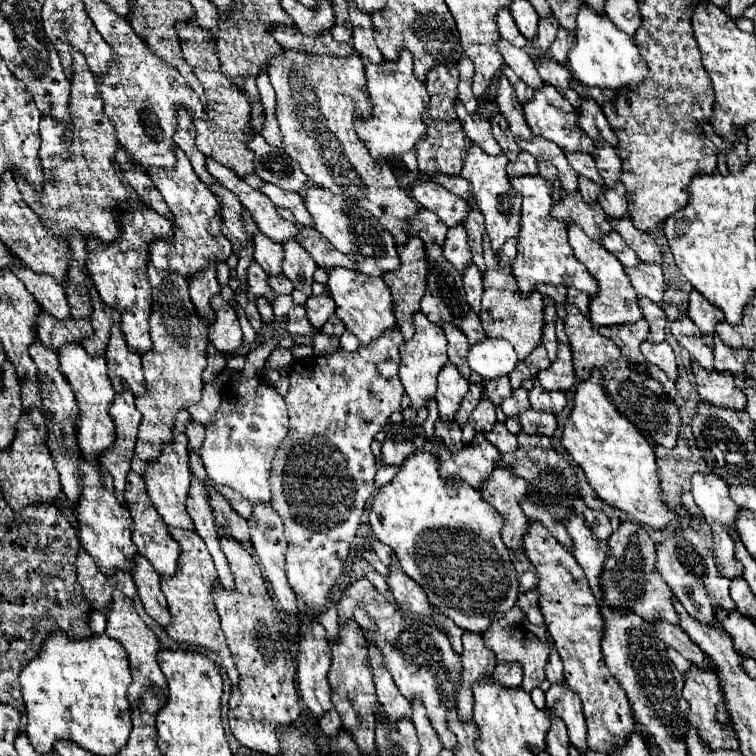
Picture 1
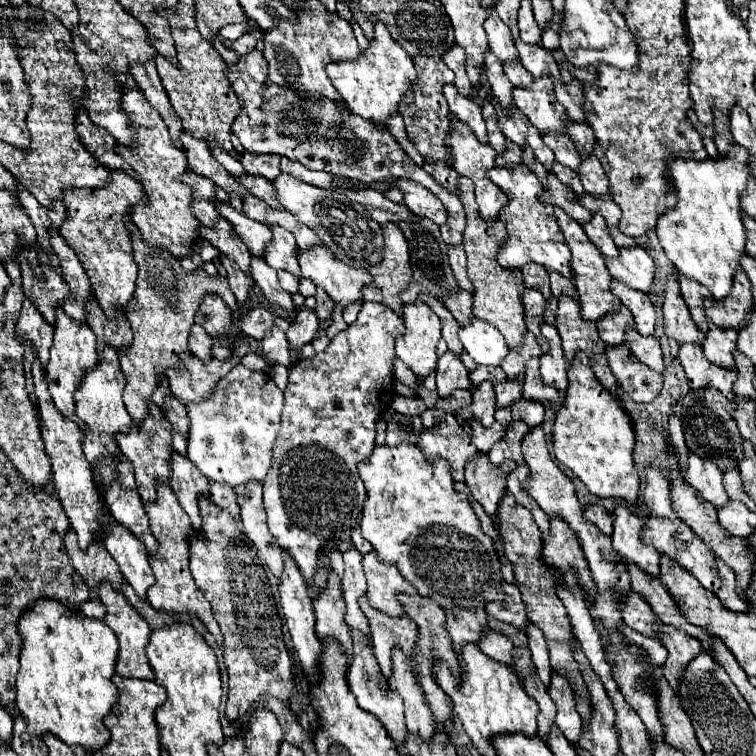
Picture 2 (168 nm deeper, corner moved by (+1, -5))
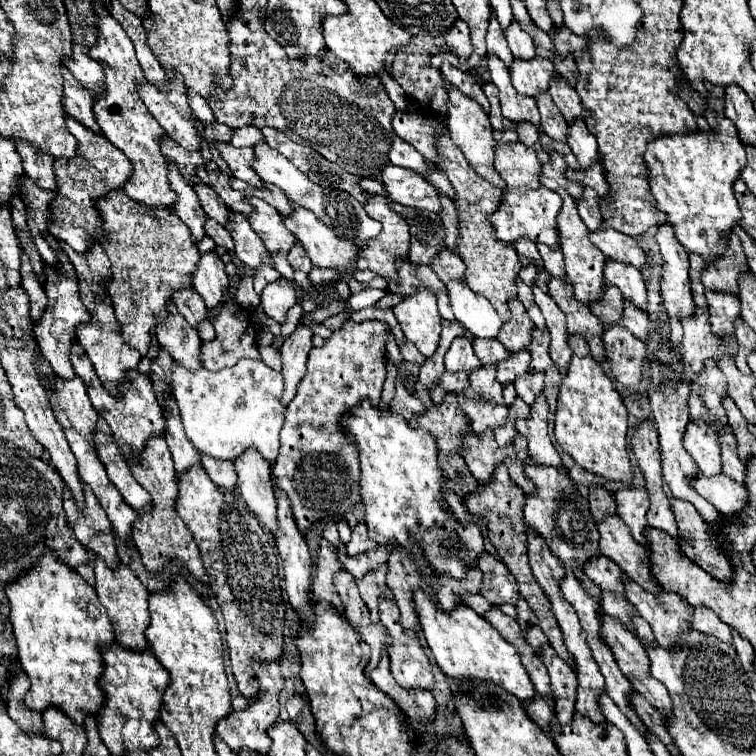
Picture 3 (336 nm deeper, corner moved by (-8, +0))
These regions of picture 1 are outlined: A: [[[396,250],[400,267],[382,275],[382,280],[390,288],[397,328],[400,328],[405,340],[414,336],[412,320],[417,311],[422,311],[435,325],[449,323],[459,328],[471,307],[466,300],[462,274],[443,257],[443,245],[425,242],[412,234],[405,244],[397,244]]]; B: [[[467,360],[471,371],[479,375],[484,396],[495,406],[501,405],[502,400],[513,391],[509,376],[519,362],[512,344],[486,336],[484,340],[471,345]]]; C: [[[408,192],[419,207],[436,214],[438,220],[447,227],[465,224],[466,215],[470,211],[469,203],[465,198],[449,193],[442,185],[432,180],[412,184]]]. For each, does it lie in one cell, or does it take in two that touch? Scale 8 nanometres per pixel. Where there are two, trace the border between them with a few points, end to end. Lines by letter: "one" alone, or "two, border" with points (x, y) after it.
A: two, border (424, 241), (426, 278), (425, 291), (419, 300), (420, 310)
B: two, border (508, 376), (502, 374), (493, 378), (483, 377), (480, 379)
C: one

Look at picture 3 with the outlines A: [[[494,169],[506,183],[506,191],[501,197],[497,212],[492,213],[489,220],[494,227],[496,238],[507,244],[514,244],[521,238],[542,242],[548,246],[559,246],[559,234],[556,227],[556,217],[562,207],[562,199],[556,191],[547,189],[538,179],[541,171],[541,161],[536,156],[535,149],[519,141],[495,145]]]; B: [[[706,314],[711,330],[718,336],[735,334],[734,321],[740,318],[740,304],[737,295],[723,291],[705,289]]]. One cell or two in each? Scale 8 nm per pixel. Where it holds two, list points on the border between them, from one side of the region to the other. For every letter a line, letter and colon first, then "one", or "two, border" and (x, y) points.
A: one
B: one

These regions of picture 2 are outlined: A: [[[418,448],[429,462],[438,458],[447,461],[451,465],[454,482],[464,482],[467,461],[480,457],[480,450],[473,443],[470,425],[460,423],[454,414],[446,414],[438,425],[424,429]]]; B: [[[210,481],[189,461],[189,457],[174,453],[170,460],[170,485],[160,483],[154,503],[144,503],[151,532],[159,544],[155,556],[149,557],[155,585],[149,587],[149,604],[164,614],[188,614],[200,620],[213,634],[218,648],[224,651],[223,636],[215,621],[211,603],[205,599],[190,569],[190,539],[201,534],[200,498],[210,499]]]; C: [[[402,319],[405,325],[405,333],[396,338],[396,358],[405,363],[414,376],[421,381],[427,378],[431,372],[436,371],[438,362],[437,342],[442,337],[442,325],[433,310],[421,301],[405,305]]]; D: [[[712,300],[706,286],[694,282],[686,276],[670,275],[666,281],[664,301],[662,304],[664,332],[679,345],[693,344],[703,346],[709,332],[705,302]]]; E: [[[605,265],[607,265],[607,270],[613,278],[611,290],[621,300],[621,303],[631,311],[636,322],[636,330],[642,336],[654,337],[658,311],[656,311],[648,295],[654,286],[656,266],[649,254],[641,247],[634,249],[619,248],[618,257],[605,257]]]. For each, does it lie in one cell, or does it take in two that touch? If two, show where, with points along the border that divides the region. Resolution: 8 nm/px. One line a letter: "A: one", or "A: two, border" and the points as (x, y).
A: one
B: two, border (170, 485), (169, 487), (177, 503), (188, 516), (190, 524), (197, 533)
C: one
D: two, border (677, 276), (680, 296), (688, 310), (689, 316), (692, 322), (705, 335)
E: two, border (613, 279), (630, 287), (647, 295)

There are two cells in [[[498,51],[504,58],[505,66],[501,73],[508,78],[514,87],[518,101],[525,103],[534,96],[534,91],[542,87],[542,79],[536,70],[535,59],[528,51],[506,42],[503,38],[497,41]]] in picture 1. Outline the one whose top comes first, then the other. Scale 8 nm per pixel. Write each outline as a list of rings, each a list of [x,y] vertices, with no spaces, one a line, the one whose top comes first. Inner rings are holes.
[[[503,38],[498,39],[497,46],[498,51],[504,58],[505,66],[512,69],[532,89],[538,90],[542,87],[543,82],[536,70],[535,59],[532,59],[526,49],[511,45]]]
[[[503,66],[503,68],[501,68],[501,73],[508,78],[512,87],[514,87],[517,99],[520,103],[525,103],[528,99],[531,99],[534,96],[535,90],[530,86],[527,86],[526,83],[524,83],[524,81],[522,81],[514,71],[512,71],[512,69],[509,69],[507,66]]]

